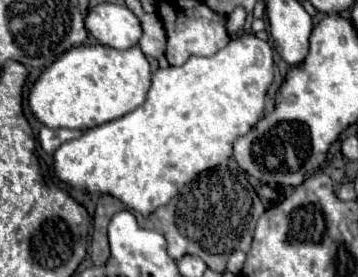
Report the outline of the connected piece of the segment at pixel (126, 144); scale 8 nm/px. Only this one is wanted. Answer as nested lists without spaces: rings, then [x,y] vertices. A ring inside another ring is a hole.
[[[246,35],[232,39],[224,49],[208,57],[192,57],[180,67],[158,69],[152,75],[148,99],[138,109],[104,125],[88,129],[82,137],[62,143],[54,153],[56,177],[74,189],[90,193],[110,193],[126,207],[150,215],[156,207],[166,205],[180,187],[192,181],[198,173],[226,163],[232,157],[232,143],[246,135],[262,117],[266,93],[274,79],[272,47]]]

